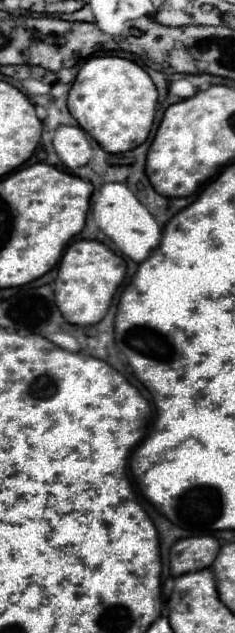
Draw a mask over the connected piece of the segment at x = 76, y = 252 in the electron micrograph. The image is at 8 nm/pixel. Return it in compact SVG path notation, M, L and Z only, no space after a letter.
M75 241L67 247L61 263L57 279L53 281L55 303L65 317L65 321L73 325L95 325L99 323L122 284L127 267L125 261L115 255L109 247L99 241Z

